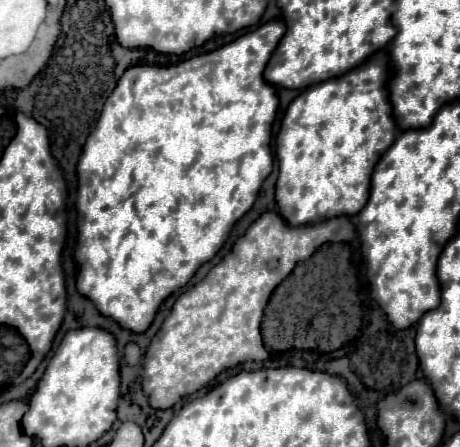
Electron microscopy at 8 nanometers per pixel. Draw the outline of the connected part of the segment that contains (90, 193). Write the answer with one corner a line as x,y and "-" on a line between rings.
272,19
260,25
258,29
244,33
240,39
232,43
226,43
202,55
192,55
174,65
132,65
126,69
126,75
122,75
122,79
118,81
118,87
112,91
110,99
106,99
106,107
102,109
98,125
88,135
80,161
78,161
78,185
80,187
78,187
76,207
78,207
80,219
78,219
76,261
80,265
80,271
76,277
76,287
84,297
92,299
104,315
116,319
122,327
134,333
146,331
154,319
154,313
162,305
162,301
174,291
178,291
180,287
184,287
192,279
196,269
202,263
210,261
220,251
234,223
254,205
256,195
274,165
270,143
272,143
272,123
276,119
276,111
280,105
276,87
270,87
270,83
262,79
262,71
272,51
276,49
278,41
282,39
284,31
286,31
286,23
282,19

